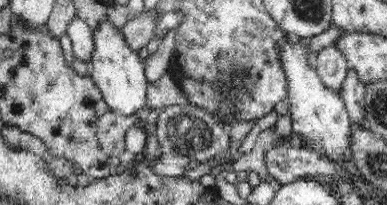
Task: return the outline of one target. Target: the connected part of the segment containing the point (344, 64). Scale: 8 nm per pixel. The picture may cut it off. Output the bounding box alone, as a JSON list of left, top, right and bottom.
[315,43,349,91]

